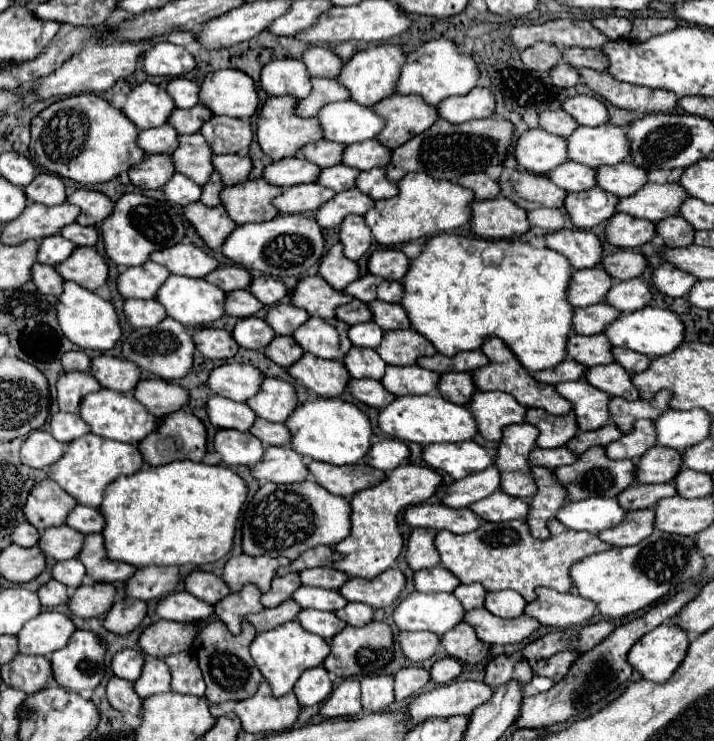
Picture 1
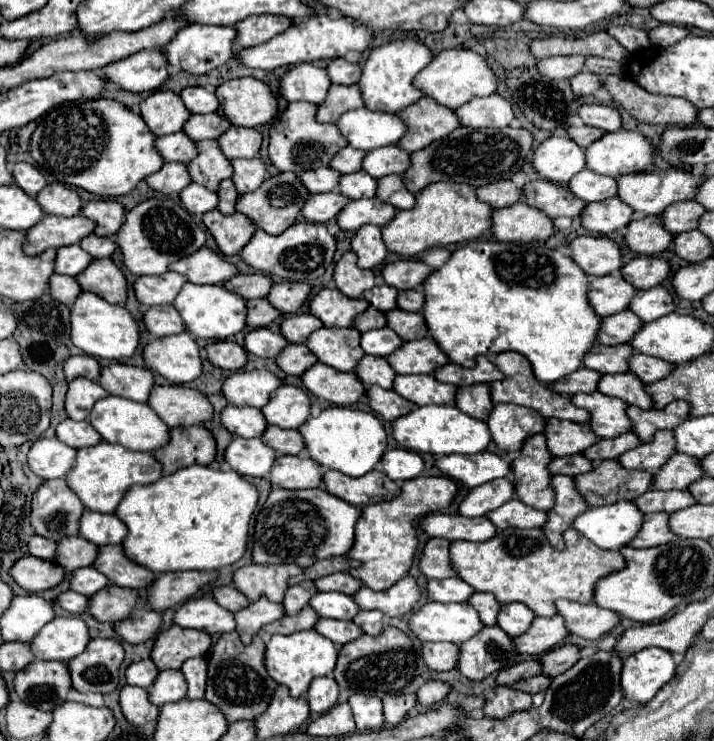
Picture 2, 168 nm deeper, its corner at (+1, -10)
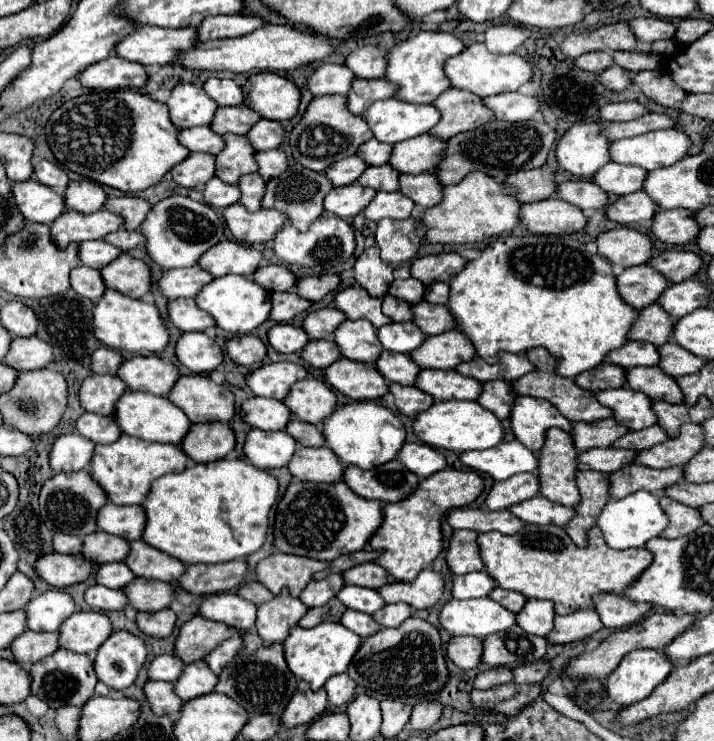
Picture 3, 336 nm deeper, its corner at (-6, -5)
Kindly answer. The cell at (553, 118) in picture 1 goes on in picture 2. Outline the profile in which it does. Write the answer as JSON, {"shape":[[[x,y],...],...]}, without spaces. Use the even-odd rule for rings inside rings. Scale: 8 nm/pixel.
{"shape":[[[571,126],[571,128],[567,130],[567,134],[569,134],[579,146],[587,148],[587,146],[593,144],[595,140],[603,138],[607,132],[601,130],[601,128],[593,128],[593,126]]]}

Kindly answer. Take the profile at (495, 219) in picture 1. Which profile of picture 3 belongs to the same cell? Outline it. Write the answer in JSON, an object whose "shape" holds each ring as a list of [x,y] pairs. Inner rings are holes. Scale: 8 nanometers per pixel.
{"shape":[[[544,199],[520,207],[520,223],[532,235],[570,235],[586,225],[584,213],[560,199]]]}

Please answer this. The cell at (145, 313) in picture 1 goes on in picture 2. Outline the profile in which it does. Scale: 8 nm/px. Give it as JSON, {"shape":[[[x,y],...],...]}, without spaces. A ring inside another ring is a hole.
{"shape":[[[171,304],[153,306],[153,308],[145,310],[143,322],[153,336],[173,336],[173,334],[181,334],[185,330],[185,324],[183,324],[179,312]]]}

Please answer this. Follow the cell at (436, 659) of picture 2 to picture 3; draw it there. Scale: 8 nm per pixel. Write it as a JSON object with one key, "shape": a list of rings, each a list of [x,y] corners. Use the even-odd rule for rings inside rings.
{"shape":[[[452,637],[446,645],[448,659],[460,669],[474,669],[482,657],[482,639],[478,637]]]}

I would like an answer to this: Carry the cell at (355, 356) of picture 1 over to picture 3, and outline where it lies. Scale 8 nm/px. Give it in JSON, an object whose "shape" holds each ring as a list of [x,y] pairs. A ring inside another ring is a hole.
{"shape":[[[384,351],[378,357],[376,369],[386,381],[398,383],[398,385],[414,385],[414,379],[420,373],[420,367],[408,355],[388,353],[388,351]]]}

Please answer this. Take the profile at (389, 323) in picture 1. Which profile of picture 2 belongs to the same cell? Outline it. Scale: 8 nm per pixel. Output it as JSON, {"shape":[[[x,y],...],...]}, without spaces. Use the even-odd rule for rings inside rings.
{"shape":[[[391,310],[387,312],[387,326],[401,334],[403,340],[419,340],[427,336],[427,324],[423,314],[415,312],[405,312],[405,310]]]}

